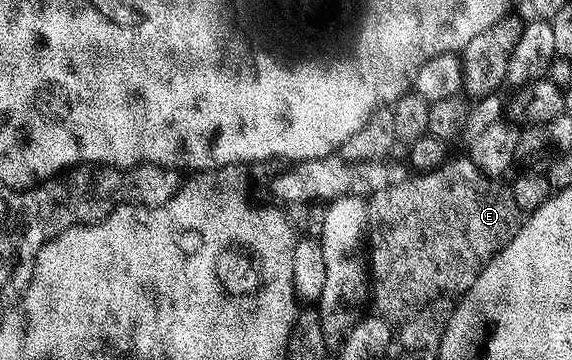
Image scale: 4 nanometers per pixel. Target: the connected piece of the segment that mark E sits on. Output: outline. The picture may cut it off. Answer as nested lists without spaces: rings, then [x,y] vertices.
[[[470,157],[463,159],[455,159],[444,162],[443,166],[436,168],[428,173],[419,173],[414,177],[408,177],[405,181],[401,181],[401,185],[389,185],[389,189],[381,189],[376,195],[370,196],[367,205],[367,234],[369,236],[369,295],[373,300],[374,310],[392,325],[402,325],[413,312],[419,311],[424,307],[430,299],[438,299],[440,297],[455,297],[460,293],[467,291],[469,285],[473,285],[473,281],[477,281],[477,277],[481,273],[481,269],[485,269],[492,257],[494,257],[507,242],[515,236],[519,231],[521,222],[521,212],[517,201],[513,201],[513,193],[510,186],[506,182],[500,181],[498,178],[481,173],[481,169],[477,169],[477,165],[473,165]]]

